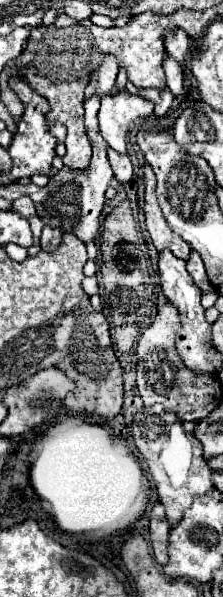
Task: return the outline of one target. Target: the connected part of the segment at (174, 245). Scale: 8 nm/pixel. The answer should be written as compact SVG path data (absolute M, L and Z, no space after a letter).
M145 164L145 206L143 206L143 210L145 210L145 226L147 226L147 232L149 232L155 248L159 252L171 250L179 258L189 260L189 252L191 252L189 244L179 234L173 234L173 230L169 230L169 226L163 218L163 212L157 204L155 174L149 164Z

